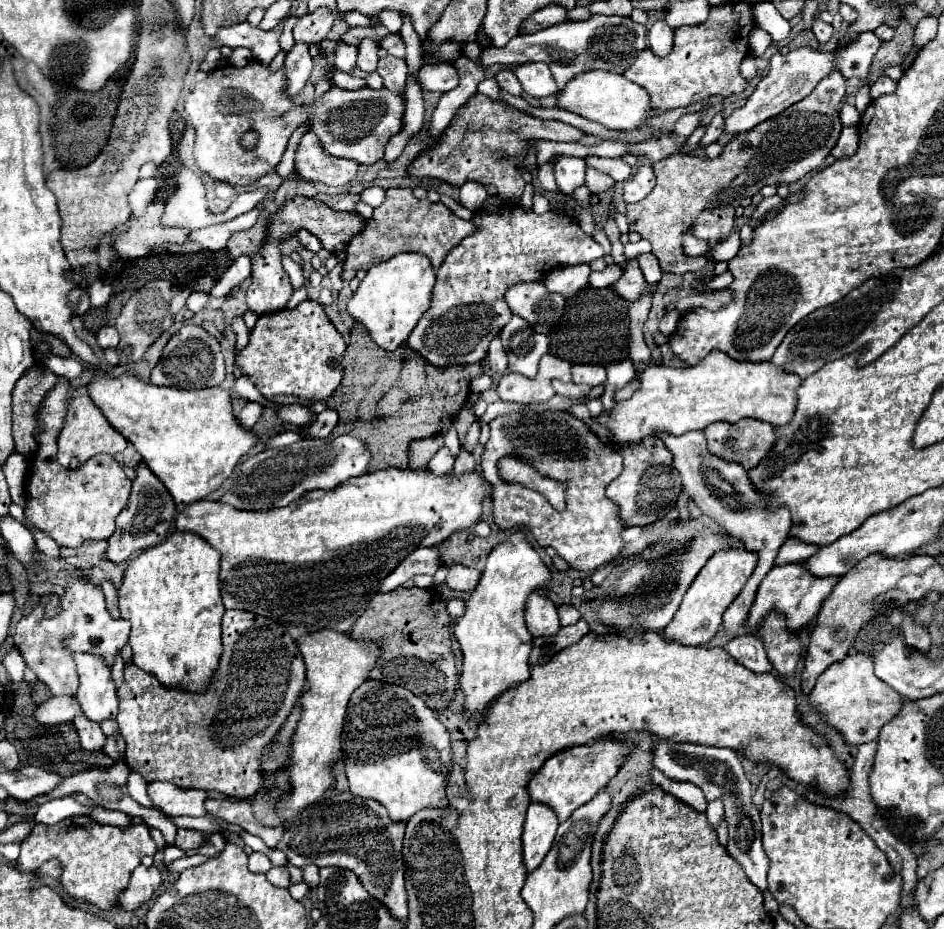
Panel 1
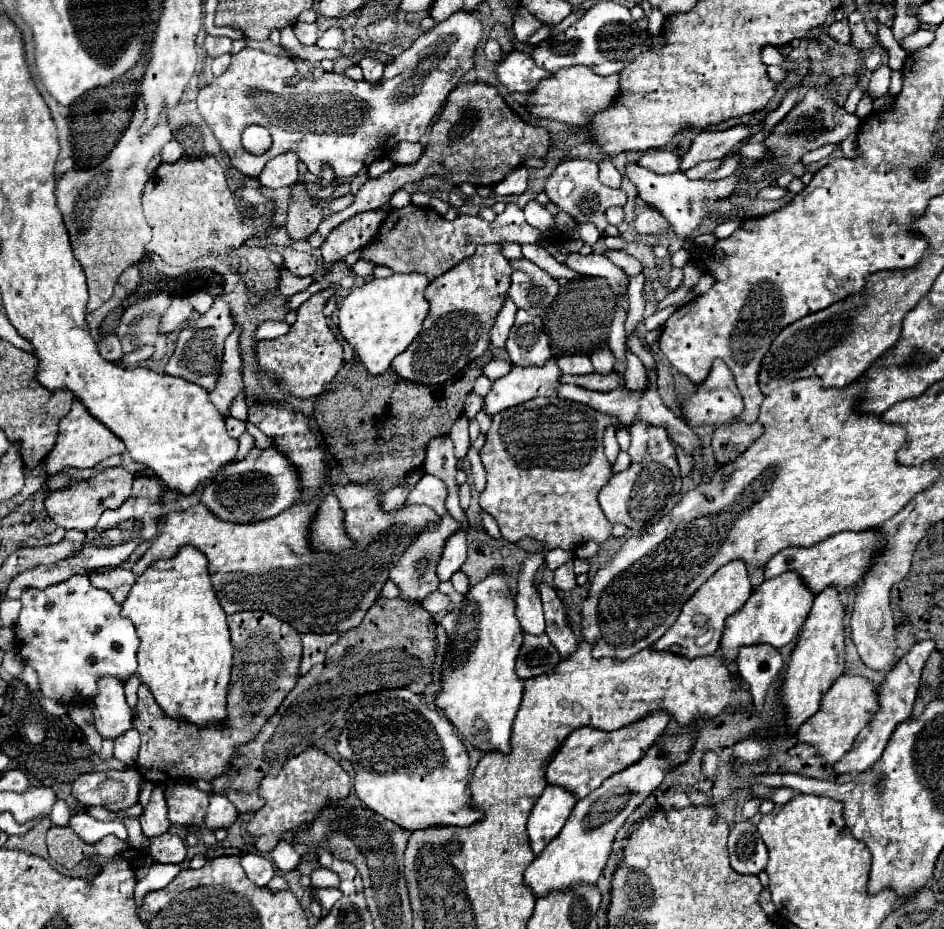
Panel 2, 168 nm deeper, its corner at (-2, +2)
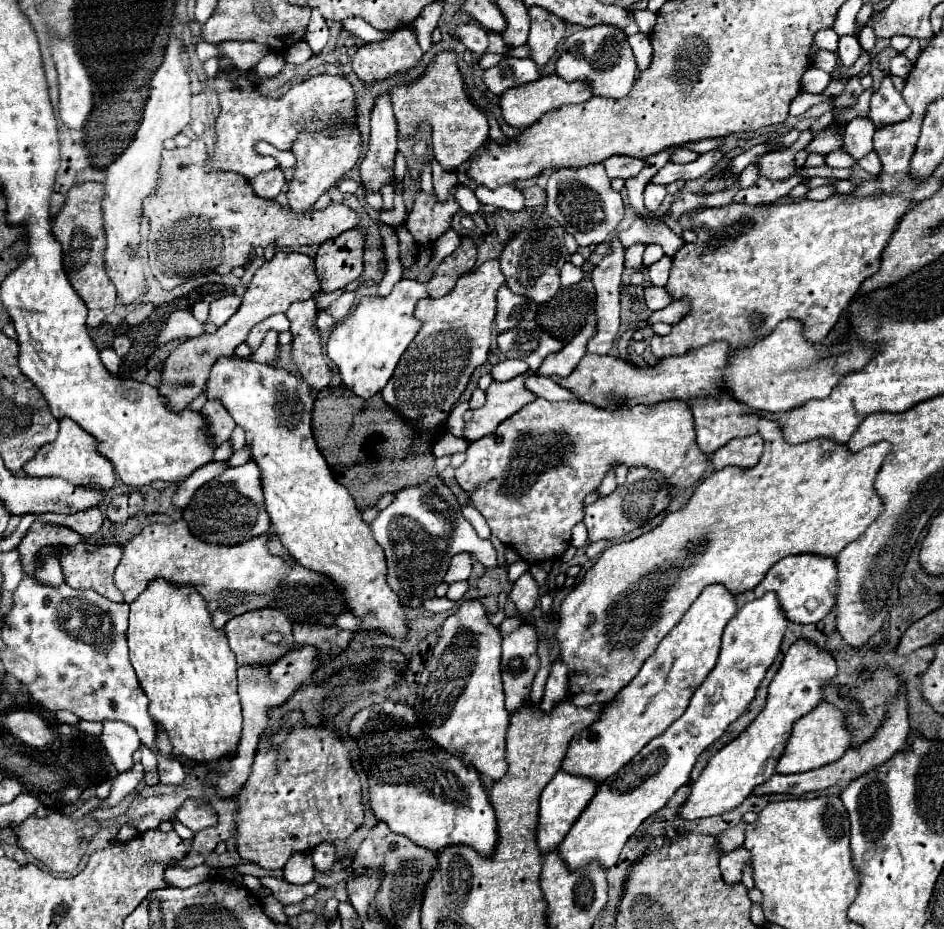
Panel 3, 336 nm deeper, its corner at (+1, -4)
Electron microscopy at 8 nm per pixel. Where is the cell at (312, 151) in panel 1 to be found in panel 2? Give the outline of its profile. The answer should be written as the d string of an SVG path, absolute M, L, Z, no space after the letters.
M290 151L280 157L274 157L266 163L266 169L258 175L258 181L268 189L290 187L298 181L298 161L298 155Z

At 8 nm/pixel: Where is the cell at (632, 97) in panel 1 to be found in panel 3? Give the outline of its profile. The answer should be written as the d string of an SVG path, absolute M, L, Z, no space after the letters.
M543 75L537 81L531 81L531 83L525 83L525 85L519 85L519 87L513 87L513 89L505 91L501 95L499 105L501 105L503 119L509 125L519 127L519 129L527 129L533 123L537 123L537 119L541 119L547 111L559 109L559 107L569 105L569 103L583 103L583 101L587 101L591 97L593 97L593 89L591 89L589 83L565 81L559 75Z

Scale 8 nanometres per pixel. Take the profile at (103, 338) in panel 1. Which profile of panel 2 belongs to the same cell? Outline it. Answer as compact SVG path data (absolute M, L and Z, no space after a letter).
M108 335L108 337L104 337L104 339L100 341L98 349L100 349L100 355L102 355L106 361L110 361L110 363L114 363L114 361L118 361L118 359L122 357L120 339L118 339L116 335Z

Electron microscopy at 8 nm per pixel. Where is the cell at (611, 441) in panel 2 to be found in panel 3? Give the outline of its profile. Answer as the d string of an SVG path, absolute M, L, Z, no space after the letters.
M609 469L607 475L603 477L601 485L599 485L599 493L601 493L601 497L603 497L603 495L609 495L615 487L617 487L617 481L615 481L615 469Z

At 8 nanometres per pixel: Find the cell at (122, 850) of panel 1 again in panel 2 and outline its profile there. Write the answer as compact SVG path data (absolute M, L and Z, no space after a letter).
M154 785L150 801L140 817L140 823L144 835L148 838L158 837L168 831L168 813L162 785Z

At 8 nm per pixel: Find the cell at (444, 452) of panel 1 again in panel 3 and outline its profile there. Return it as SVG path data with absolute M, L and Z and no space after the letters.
M427 483L401 489L395 501L383 509L371 525L375 541L383 547L387 559L387 583L399 595L405 607L421 607L423 601L435 597L435 589L443 583L445 571L453 555L473 549L473 555L487 567L497 565L495 549L481 539L471 523L461 515L457 497L447 485L431 487Z

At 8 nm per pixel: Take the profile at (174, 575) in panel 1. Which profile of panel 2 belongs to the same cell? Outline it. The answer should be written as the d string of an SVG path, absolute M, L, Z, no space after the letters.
M184 545L176 557L152 563L146 573L136 579L128 599L122 603L122 615L130 617L136 627L140 639L136 653L140 679L144 685L148 685L162 711L168 717L192 723L198 729L204 729L208 725L226 727L226 695L234 665L234 649L230 643L226 615L210 583L208 559L204 557L204 553L200 553L192 545Z

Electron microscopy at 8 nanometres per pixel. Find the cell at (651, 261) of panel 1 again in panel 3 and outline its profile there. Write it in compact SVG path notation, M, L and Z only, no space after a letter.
M541 375L529 377L525 387L529 387L529 391L533 391L537 397L543 397L547 401L577 401L579 399L573 391L569 391L569 389L553 383L549 377L541 377Z

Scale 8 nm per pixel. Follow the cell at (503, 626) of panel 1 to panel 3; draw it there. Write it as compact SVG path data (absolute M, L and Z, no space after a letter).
M465 601L457 613L445 619L433 659L425 667L415 697L415 713L423 731L447 751L463 757L479 773L501 779L507 773L505 735L509 711L501 683L501 631L489 621L481 601Z

